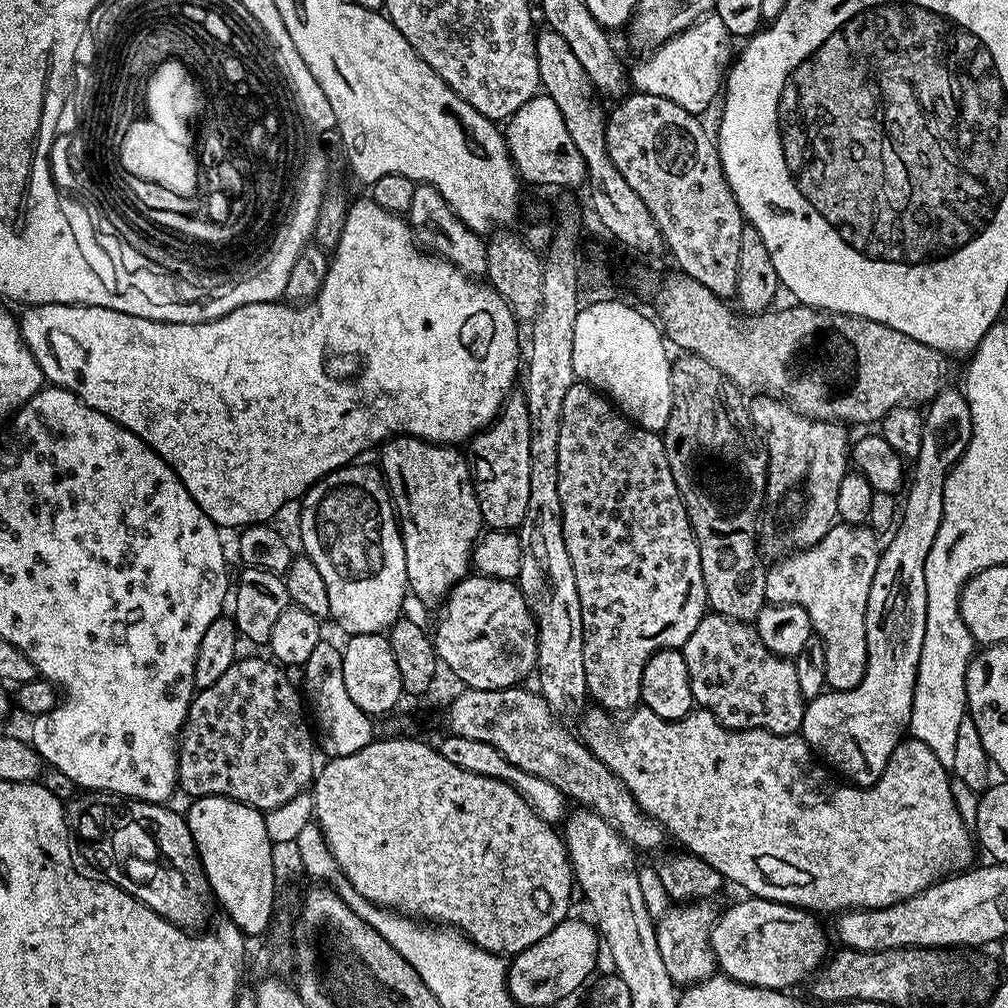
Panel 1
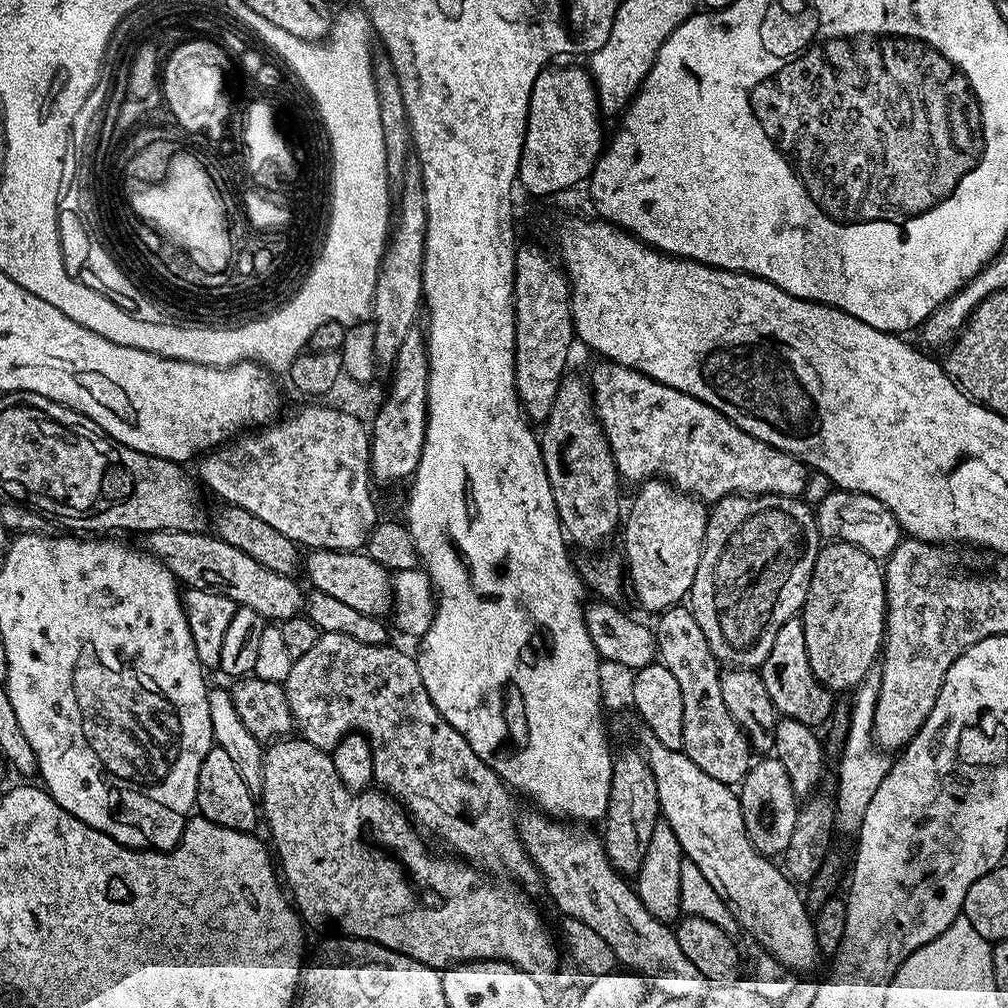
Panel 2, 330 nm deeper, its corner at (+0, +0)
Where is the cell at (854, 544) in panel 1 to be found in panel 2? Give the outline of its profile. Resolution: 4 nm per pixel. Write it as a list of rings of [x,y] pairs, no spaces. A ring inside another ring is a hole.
[[[799,619],[787,620],[782,630],[778,630],[774,638],[774,646],[758,671],[762,682],[766,682],[766,694],[770,694],[776,711],[781,717],[813,726],[819,726],[823,720],[825,723],[831,717],[834,711],[833,693],[820,684],[818,678],[814,678],[814,670],[810,670],[804,625]]]

